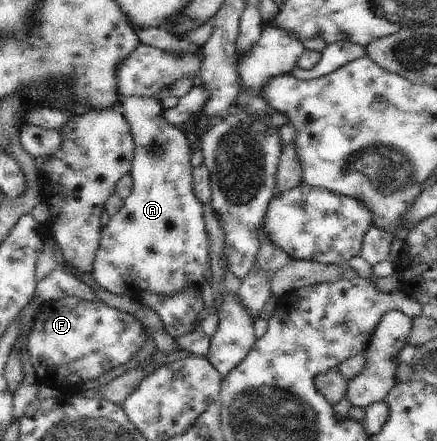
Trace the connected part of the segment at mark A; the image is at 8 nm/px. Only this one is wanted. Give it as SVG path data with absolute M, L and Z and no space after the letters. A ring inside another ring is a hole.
M155 96L122 98L114 108L127 120L134 139L134 158L130 167L132 190L119 211L102 228L92 276L103 289L115 295L128 295L140 301L142 291L173 295L189 286L200 287L210 265L209 239L203 221L203 204L193 191L190 157L193 152L187 137L164 118L164 108Z

